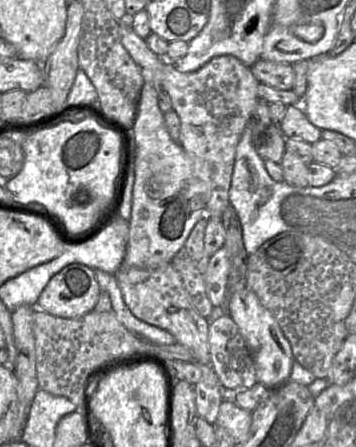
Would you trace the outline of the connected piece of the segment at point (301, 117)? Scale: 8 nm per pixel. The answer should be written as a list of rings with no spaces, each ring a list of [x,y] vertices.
[[[302,104],[287,106],[280,129],[286,139],[299,139],[313,144],[322,138],[321,129],[308,120]]]

